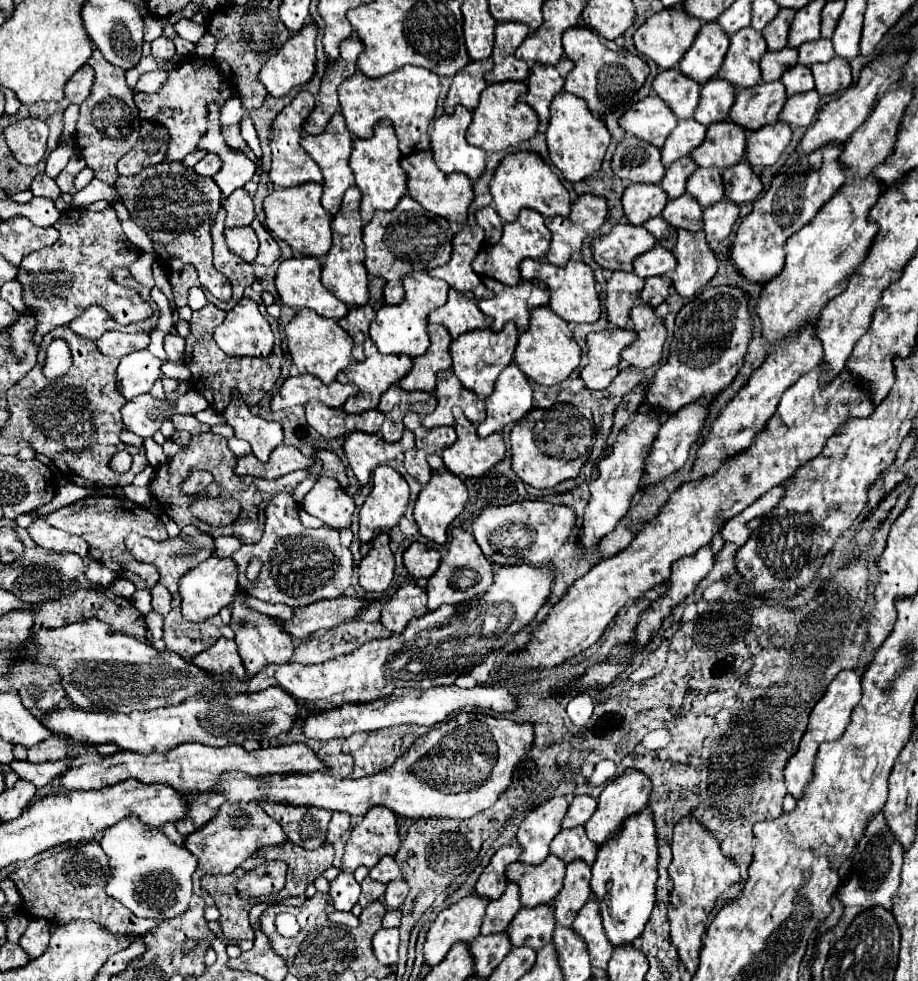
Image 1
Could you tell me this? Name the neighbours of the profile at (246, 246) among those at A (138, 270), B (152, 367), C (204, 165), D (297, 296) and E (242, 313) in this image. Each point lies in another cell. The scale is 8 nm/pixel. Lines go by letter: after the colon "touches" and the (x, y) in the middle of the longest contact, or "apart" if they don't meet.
A: apart
B: apart
C: apart
D: apart
E: apart

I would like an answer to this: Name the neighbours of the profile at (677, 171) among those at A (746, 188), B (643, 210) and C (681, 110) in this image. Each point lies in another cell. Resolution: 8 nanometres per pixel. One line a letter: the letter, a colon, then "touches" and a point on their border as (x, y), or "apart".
A: apart
B: touches (664, 190)
C: apart

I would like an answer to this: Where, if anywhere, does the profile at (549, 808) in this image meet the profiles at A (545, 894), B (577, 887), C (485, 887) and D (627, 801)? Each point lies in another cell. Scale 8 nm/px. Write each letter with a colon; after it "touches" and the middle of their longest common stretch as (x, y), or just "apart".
A: touches (534, 863)
B: apart
C: touches (521, 848)
D: apart

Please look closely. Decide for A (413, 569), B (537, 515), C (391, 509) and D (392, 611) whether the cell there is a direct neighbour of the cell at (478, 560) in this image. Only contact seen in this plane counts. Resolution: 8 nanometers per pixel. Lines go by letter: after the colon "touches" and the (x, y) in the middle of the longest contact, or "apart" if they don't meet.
A: touches (436, 569)
B: touches (481, 548)
C: apart
D: touches (427, 597)

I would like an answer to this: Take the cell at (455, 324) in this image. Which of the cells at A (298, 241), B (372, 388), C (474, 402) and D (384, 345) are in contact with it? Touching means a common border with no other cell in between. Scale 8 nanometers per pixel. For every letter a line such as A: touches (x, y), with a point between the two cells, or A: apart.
A: apart
B: apart
C: apart
D: touches (438, 307)

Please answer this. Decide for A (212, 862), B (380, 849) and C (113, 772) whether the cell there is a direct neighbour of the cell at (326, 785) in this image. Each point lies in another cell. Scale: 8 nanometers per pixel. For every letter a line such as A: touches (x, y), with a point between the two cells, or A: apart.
A: touches (242, 802)
B: touches (378, 805)
C: touches (264, 775)

